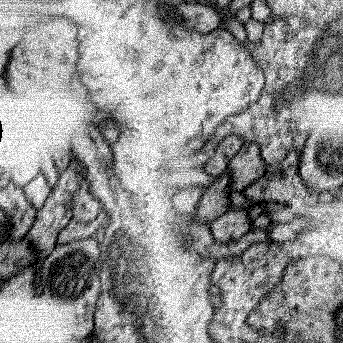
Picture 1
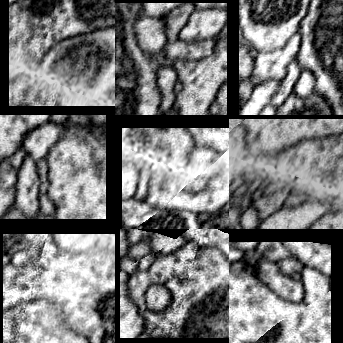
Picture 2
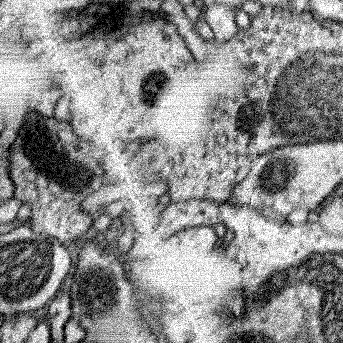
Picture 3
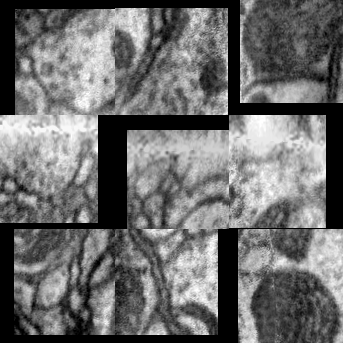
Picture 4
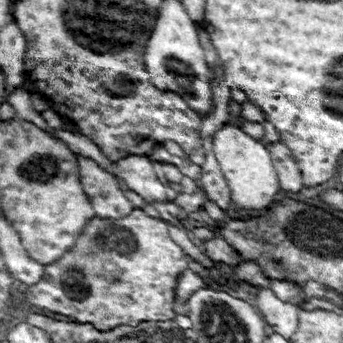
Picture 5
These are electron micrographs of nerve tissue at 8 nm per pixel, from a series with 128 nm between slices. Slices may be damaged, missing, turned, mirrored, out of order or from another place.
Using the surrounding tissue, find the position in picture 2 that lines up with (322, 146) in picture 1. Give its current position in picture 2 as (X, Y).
(68, 59)

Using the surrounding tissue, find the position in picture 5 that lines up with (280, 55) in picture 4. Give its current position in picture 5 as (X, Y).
(118, 25)

